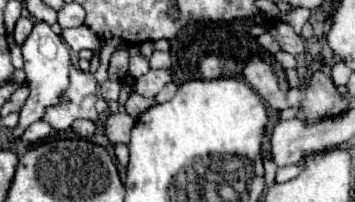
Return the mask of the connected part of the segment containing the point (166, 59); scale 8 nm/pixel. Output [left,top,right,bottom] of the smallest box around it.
[151,50,171,68]

